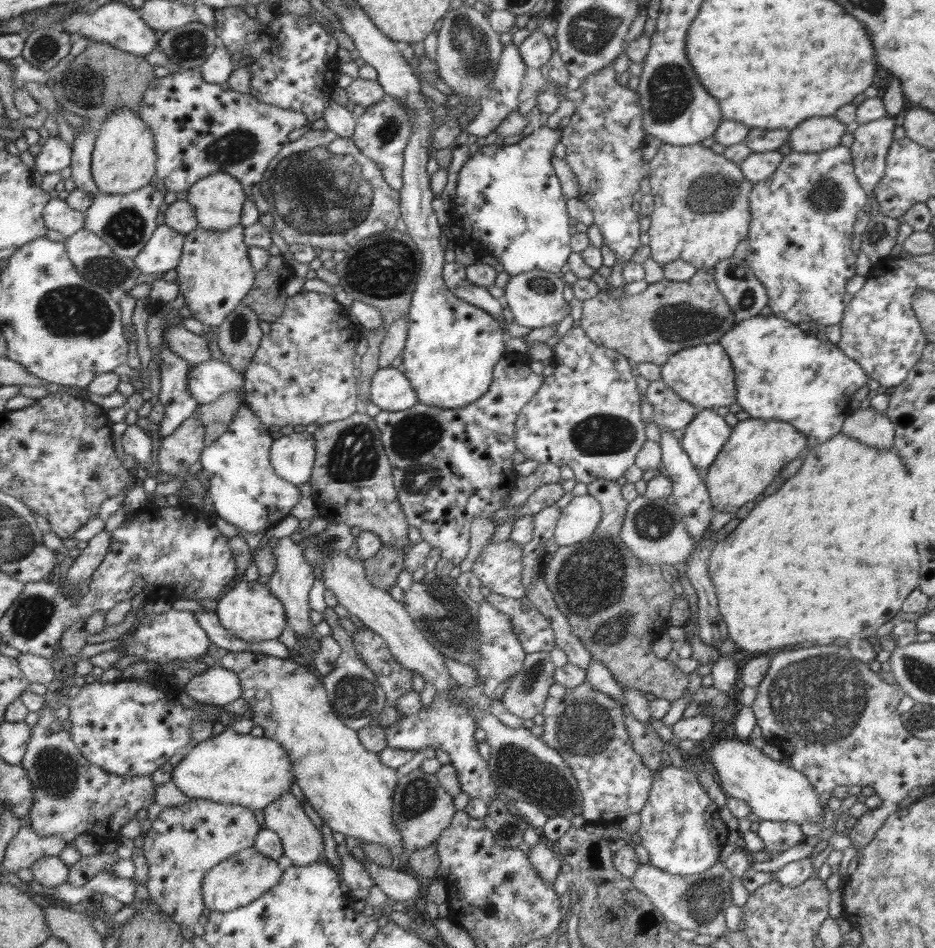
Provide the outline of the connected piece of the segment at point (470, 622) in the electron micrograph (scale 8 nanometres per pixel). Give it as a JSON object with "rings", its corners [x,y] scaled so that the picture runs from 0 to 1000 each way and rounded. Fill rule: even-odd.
{"rings":[[[466,602],[439,617],[433,626],[433,642],[448,667],[471,689],[494,701],[506,703],[513,695],[513,673],[511,673],[512,636],[504,633],[488,611],[480,607],[468,609]]]}

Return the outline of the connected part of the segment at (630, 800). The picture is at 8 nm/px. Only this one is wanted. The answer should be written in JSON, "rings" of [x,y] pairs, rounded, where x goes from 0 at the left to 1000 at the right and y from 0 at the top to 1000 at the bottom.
{"rings":[[[627,719],[616,727],[605,727],[594,720],[588,724],[586,736],[583,738],[579,781],[591,791],[595,791],[603,806],[610,809],[617,823],[622,839],[622,861],[628,866],[640,866],[643,870],[660,868],[673,859],[687,854],[695,838],[698,816],[687,801],[678,794],[671,768],[667,764],[667,750],[664,743],[650,733],[635,727]]]}

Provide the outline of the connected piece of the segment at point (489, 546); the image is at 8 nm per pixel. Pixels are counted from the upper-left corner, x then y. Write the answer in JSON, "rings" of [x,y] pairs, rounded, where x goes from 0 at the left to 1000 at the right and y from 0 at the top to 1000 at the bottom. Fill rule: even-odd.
{"rings":[[[548,569],[522,571],[504,601],[525,626],[543,631],[561,629],[559,619],[559,576]]]}

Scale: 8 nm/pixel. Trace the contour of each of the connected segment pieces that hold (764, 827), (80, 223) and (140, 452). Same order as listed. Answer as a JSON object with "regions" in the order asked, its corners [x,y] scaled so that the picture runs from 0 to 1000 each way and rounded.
{"regions":[[[[813,865],[810,879],[824,900],[836,900],[862,884],[850,867]]],[[[55,209],[45,226],[49,241],[62,243],[71,250],[90,242],[91,226],[73,218],[70,211]]],[[[145,447],[137,448],[129,463],[134,479],[142,481],[148,489],[147,494],[139,496],[150,505],[156,499],[161,483],[163,464],[156,459],[156,454]]]]}

